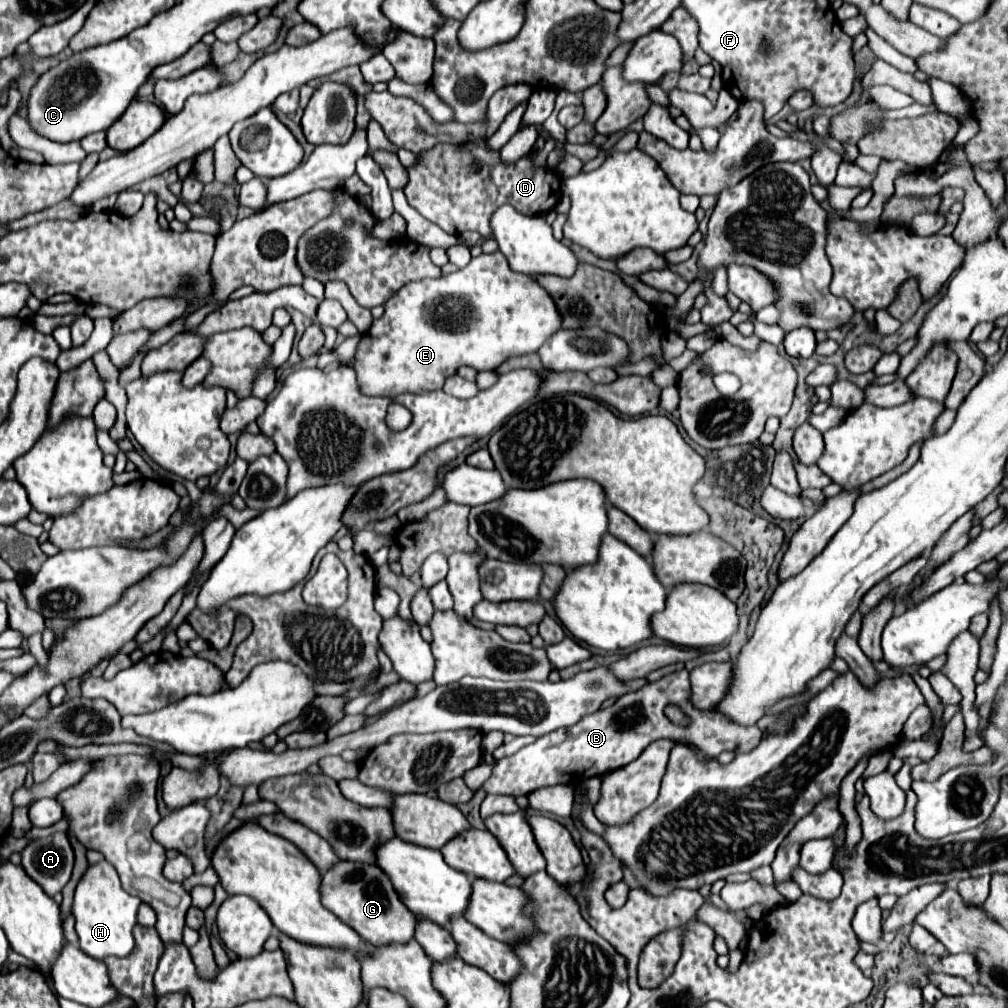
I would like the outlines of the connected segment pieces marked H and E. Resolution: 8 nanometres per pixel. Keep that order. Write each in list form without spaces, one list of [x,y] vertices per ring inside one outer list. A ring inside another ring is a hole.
[[[101,861],[91,865],[75,889],[75,901],[71,907],[75,915],[75,931],[79,935],[81,951],[101,961],[107,957],[131,955],[131,951],[135,949],[133,927],[137,925],[137,913],[141,903],[143,901],[139,897],[133,897],[123,889],[121,879],[111,863]]]
[[[501,251],[491,255],[481,253],[479,257],[471,259],[467,267],[455,273],[411,283],[399,289],[399,293],[387,301],[383,317],[375,319],[371,329],[363,333],[355,353],[355,371],[363,393],[393,399],[407,391],[421,393],[427,389],[441,389],[445,379],[453,375],[459,365],[469,365],[477,371],[491,371],[507,357],[537,351],[543,341],[559,329],[561,325],[555,303],[551,301],[549,293],[541,289],[535,277],[511,271]]]

